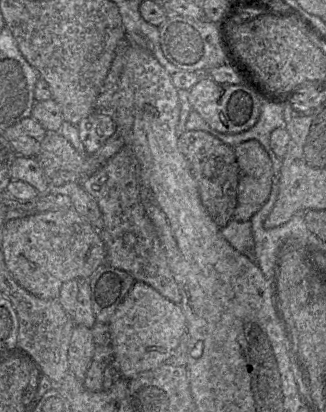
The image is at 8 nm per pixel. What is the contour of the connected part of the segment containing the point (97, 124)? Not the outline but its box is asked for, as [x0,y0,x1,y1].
[77,111,117,155]

